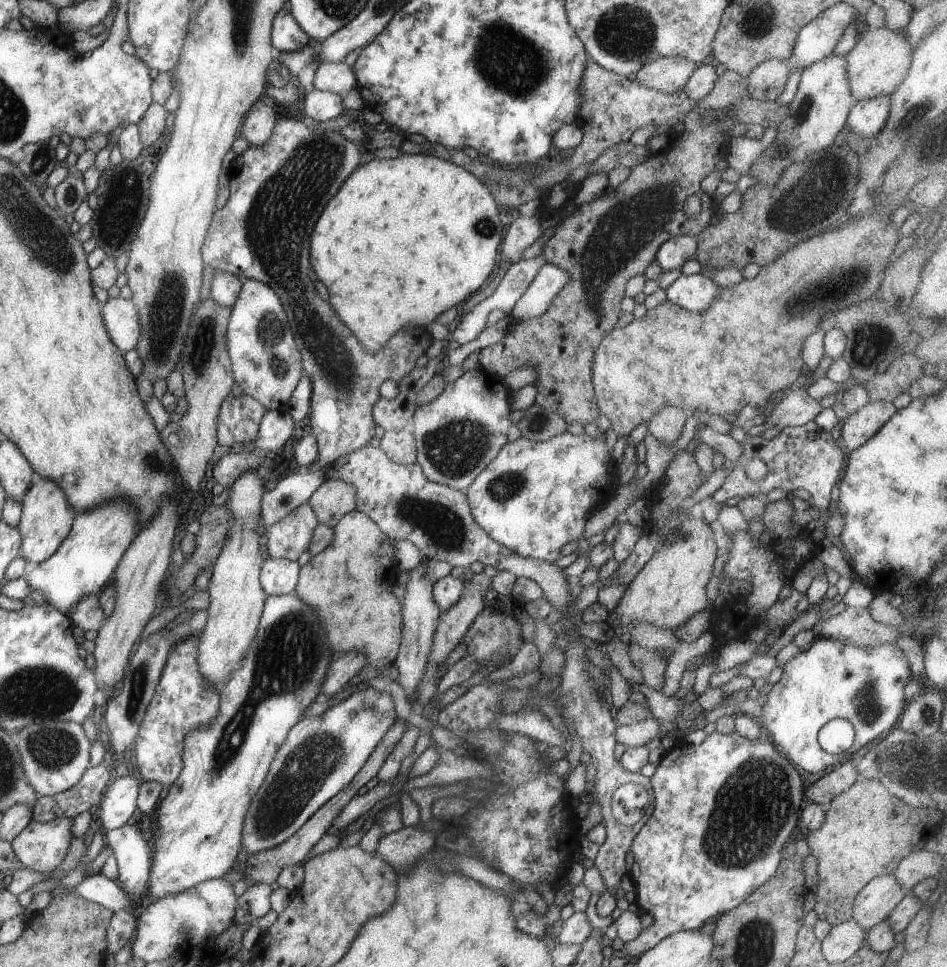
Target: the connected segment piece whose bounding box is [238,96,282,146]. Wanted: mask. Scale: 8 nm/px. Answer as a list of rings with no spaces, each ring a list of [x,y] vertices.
[[[263,96],[246,114],[238,134],[246,138],[250,146],[264,146],[281,118],[282,113],[276,111],[272,101]]]

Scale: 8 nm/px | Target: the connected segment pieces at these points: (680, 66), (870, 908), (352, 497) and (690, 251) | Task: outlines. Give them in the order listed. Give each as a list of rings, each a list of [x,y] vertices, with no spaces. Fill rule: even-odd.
[[[658,58],[638,70],[636,81],[657,92],[672,94],[683,90],[697,69],[698,66],[686,58]]]
[[[896,876],[875,877],[856,896],[852,904],[852,919],[867,932],[878,922],[889,919],[892,910],[906,894]]]
[[[325,478],[308,500],[319,524],[334,527],[356,509],[356,490],[352,484]]]
[[[678,236],[664,242],[658,253],[656,261],[659,263],[662,273],[681,268],[687,261],[696,255],[698,245],[697,236]]]

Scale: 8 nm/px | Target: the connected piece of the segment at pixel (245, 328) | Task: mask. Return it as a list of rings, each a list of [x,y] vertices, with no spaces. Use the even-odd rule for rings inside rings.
[[[243,280],[227,325],[227,348],[233,380],[244,394],[258,400],[266,411],[278,410],[290,402],[303,376],[302,358],[281,299],[268,285]]]

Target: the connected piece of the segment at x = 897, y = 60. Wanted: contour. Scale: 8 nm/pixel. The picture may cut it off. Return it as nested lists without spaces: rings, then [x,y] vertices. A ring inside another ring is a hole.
[[[886,27],[867,29],[852,51],[846,54],[846,76],[855,102],[892,95],[911,66],[911,55],[904,31],[892,31]]]

